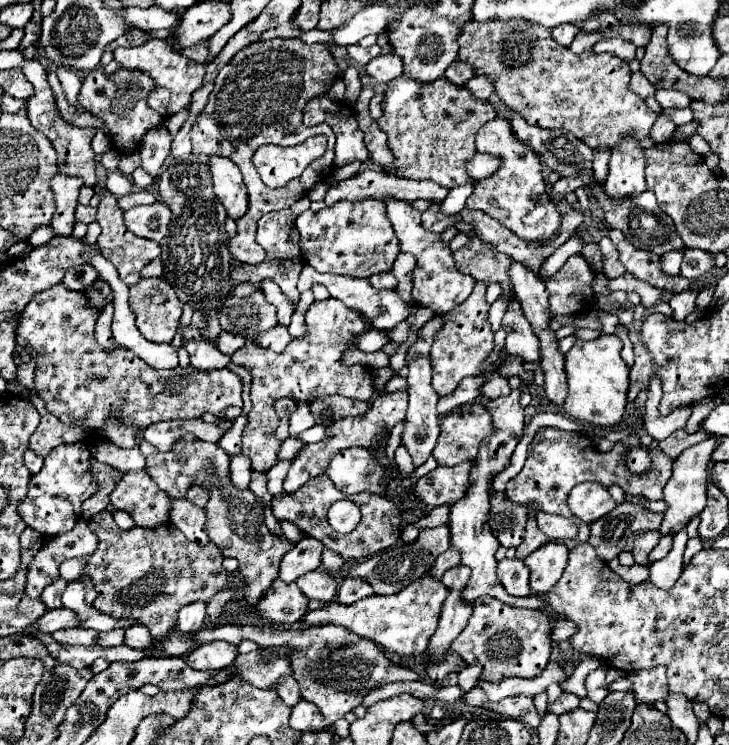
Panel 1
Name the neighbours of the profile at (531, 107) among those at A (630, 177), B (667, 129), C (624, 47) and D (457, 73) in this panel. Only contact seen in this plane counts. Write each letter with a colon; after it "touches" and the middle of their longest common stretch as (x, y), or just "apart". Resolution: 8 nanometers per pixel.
A: touches (625, 138)
B: touches (652, 125)
C: touches (610, 53)
D: touches (468, 63)

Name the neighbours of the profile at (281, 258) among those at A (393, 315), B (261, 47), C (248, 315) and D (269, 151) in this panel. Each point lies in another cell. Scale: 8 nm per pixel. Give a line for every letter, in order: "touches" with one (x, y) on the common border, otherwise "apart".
A: touches (298, 279)
B: touches (256, 232)
C: touches (249, 282)
D: apart

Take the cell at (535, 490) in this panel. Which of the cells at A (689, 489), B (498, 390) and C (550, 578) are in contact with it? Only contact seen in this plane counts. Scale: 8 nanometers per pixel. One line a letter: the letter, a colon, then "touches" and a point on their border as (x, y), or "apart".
A: touches (668, 478)
B: apart
C: touches (535, 549)

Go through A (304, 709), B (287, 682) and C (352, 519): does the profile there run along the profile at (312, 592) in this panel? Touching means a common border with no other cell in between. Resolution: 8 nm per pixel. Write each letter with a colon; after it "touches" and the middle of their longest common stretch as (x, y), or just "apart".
A: apart
B: apart
C: apart

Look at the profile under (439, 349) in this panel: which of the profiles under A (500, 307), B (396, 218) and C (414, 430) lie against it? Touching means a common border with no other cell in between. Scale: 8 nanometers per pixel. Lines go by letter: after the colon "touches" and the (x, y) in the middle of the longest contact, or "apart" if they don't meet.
A: touches (489, 321)
B: touches (462, 302)
C: touches (431, 376)

